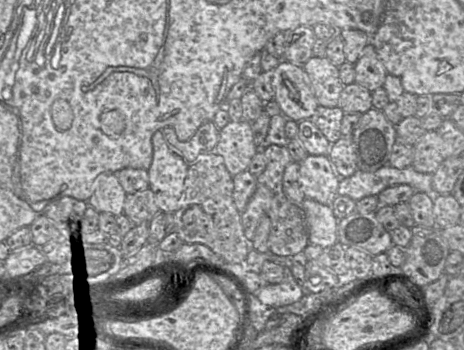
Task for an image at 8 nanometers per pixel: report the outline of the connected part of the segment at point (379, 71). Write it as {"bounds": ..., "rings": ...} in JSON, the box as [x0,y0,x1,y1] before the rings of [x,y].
{"bounds":[355,44,387,92],"rings":[[[368,44],[355,63],[355,82],[370,92],[383,86],[387,71],[372,44]]]}

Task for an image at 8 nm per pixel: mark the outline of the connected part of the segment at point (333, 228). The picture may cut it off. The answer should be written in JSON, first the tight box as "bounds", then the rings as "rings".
{"bounds":[301,198,339,248],"rings":[[[305,198],[301,208],[305,217],[309,244],[325,248],[338,243],[339,220],[335,217],[330,205]]]}

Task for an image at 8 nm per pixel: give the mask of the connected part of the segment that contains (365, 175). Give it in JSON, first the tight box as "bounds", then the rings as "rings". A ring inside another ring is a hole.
{"bounds":[337,164,434,201],"rings":[[[389,164],[374,172],[357,169],[351,176],[340,178],[337,194],[358,201],[377,196],[384,189],[400,184],[407,184],[416,192],[434,194],[432,174],[418,172],[412,166],[399,169]]]}

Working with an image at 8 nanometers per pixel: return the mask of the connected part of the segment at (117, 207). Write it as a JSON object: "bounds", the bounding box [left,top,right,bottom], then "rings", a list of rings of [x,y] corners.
{"bounds":[87,173,126,217],"rings":[[[101,173],[95,181],[90,198],[87,200],[90,208],[98,212],[108,212],[116,217],[123,214],[126,192],[114,173]]]}

